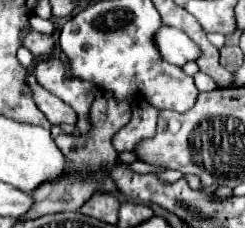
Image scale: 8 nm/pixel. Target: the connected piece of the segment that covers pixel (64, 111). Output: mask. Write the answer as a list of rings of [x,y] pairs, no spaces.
[[[28,73],[28,83],[32,85],[32,91],[34,91],[34,97],[36,97],[36,105],[40,105],[40,111],[48,117],[48,121],[52,125],[60,125],[60,123],[74,125],[76,123],[76,111],[72,111],[72,107],[62,103],[56,95],[48,93],[44,87],[40,87],[32,73]]]

